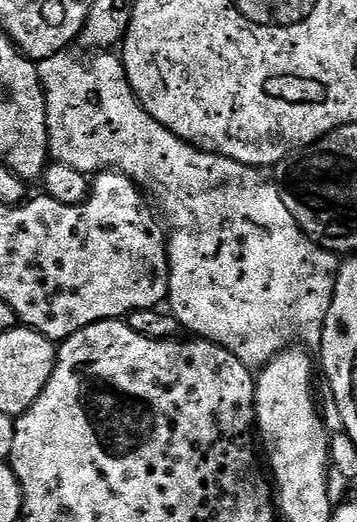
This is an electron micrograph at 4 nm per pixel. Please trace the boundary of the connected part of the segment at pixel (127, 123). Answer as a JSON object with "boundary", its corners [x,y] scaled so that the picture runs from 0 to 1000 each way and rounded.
{"boundary":[[[176,98],[104,119],[106,148],[118,153],[120,174],[129,176],[129,234],[140,261],[143,303],[190,320],[213,320],[213,328],[244,335],[272,335],[300,324],[325,324],[367,339],[387,360],[426,379],[429,391],[448,402],[462,429],[476,437],[465,473],[465,494],[476,498],[471,596],[510,621],[524,640],[569,653],[591,653],[650,672],[650,680],[661,680],[672,695],[703,703],[742,703],[765,684],[776,684],[826,657],[868,672],[888,670],[902,659],[902,628],[913,617],[919,588],[930,588],[930,565],[947,533],[950,494],[922,485],[919,479],[896,475],[871,454],[857,452],[857,446],[829,427],[829,420],[818,420],[818,404],[796,397],[796,381],[784,381],[784,366],[768,349],[768,333],[754,322],[661,312],[636,301],[571,293],[521,270],[507,270],[493,257],[471,251],[471,243],[437,236],[437,228],[426,228],[426,220],[403,213],[403,205],[387,195],[387,184],[359,159],[339,107],[319,98],[275,98],[266,103],[255,117],[227,117],[224,111],[204,109],[196,98]]]}

